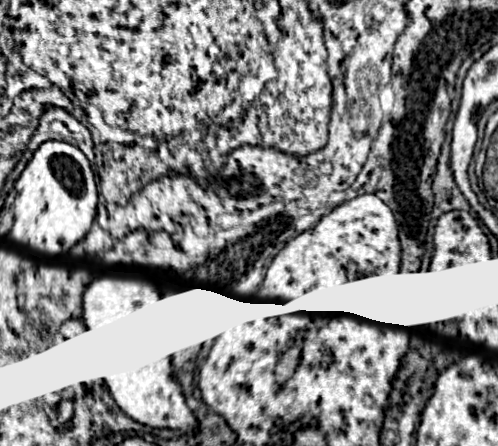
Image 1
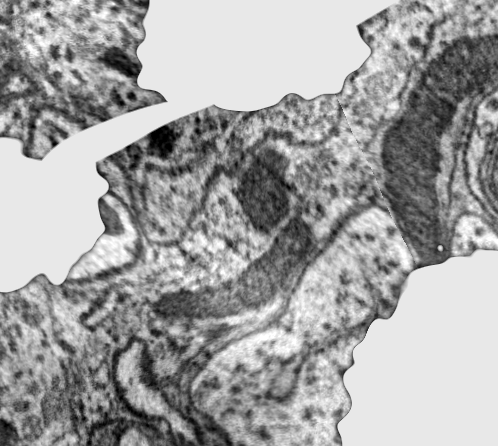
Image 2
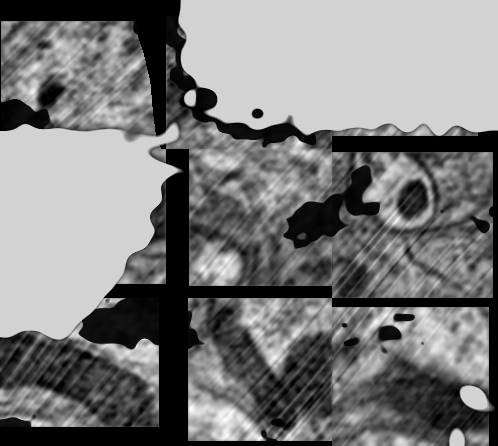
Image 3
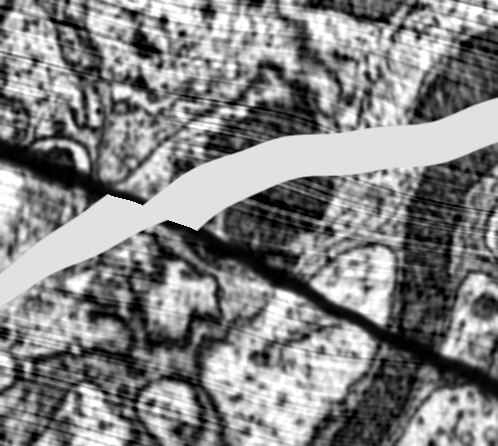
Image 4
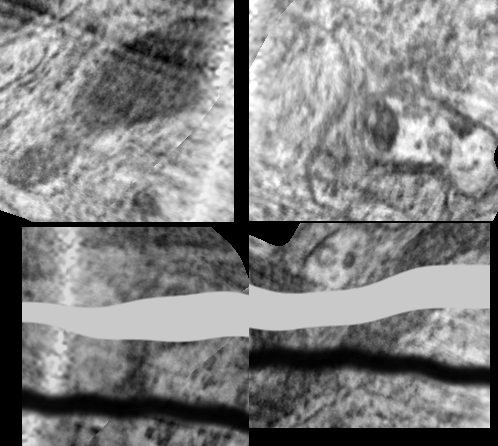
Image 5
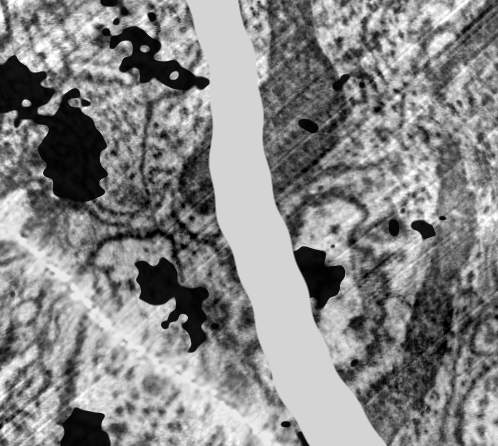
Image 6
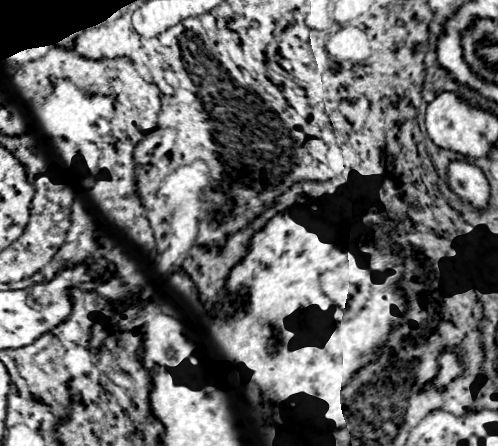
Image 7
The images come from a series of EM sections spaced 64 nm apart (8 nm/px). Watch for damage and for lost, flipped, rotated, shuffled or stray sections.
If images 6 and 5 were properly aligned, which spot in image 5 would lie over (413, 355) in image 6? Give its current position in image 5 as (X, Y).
(463, 236)

